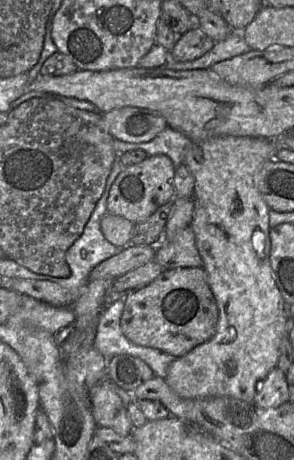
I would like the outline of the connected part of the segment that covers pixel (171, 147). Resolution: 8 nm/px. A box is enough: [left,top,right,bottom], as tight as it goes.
[113,126,192,167]

